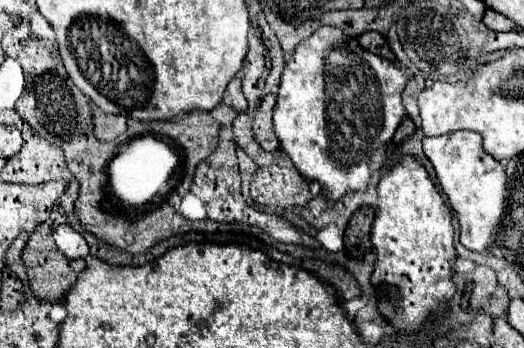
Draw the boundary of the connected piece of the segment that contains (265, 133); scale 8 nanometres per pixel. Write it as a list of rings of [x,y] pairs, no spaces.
[[[266,95],[260,101],[260,111],[254,117],[254,125],[252,125],[252,133],[254,139],[258,141],[258,145],[266,151],[278,151],[278,139],[272,133],[272,109],[274,109],[276,97],[274,95]]]

